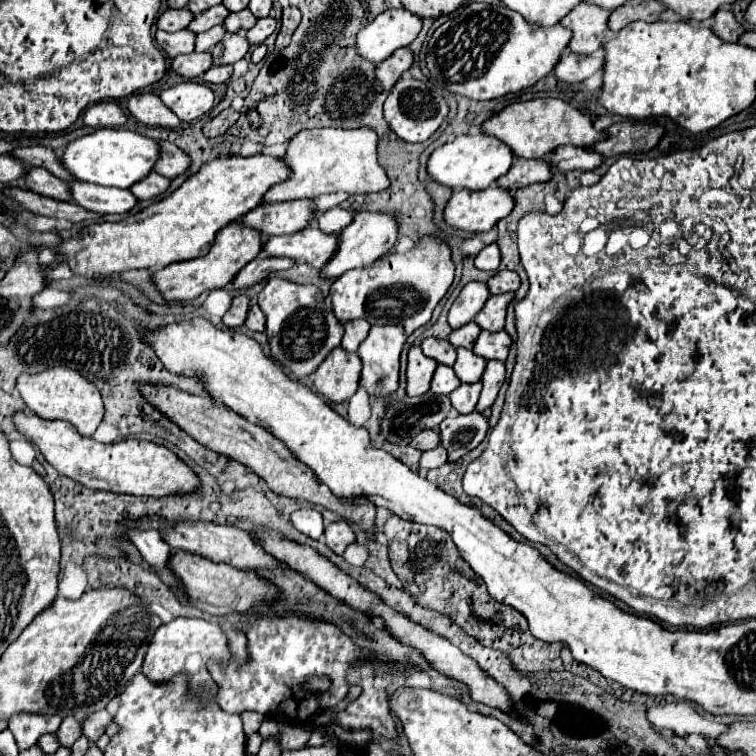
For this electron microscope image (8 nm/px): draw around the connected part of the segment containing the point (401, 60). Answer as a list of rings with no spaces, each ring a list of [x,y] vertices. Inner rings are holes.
[[[409,47],[395,51],[391,57],[387,57],[385,61],[381,61],[377,65],[377,79],[381,81],[381,85],[391,91],[393,85],[399,81],[399,77],[413,65],[413,51]]]

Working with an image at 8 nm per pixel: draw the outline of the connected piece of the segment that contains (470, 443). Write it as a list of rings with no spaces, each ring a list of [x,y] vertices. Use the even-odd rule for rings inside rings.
[[[469,413],[469,415],[453,415],[439,423],[441,447],[447,451],[447,463],[459,461],[465,453],[475,449],[483,437],[487,435],[487,417],[483,413]]]

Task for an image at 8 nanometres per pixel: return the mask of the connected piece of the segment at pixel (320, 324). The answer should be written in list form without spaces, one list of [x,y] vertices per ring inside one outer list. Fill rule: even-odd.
[[[269,277],[259,293],[259,307],[267,317],[265,333],[269,337],[271,355],[281,363],[287,375],[311,375],[325,355],[341,345],[343,325],[325,305],[325,297],[317,285],[299,285],[281,277]]]

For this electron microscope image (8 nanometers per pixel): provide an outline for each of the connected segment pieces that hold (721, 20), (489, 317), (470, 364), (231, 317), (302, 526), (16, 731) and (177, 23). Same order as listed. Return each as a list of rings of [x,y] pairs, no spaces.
[[[721,9],[715,13],[715,25],[713,31],[723,39],[723,41],[737,41],[745,29],[739,25],[731,9]]]
[[[501,293],[501,295],[491,295],[485,303],[485,307],[477,313],[475,323],[481,329],[487,331],[503,331],[505,325],[505,313],[507,313],[507,305],[513,299],[513,293]]]
[[[457,349],[457,361],[453,365],[455,375],[461,379],[461,383],[477,383],[485,371],[485,359],[479,359],[469,349]]]
[[[237,295],[237,297],[233,299],[231,309],[223,315],[223,323],[225,323],[229,329],[241,327],[241,325],[245,323],[245,319],[247,319],[249,307],[251,307],[251,299],[249,299],[249,295]]]
[[[305,507],[305,509],[291,513],[291,523],[299,533],[311,539],[319,539],[323,535],[323,519],[321,519],[321,513],[315,509]]]
[[[19,713],[9,719],[9,729],[15,735],[19,749],[29,749],[37,743],[37,739],[45,733],[57,731],[61,725],[61,717],[53,714]]]
[[[167,9],[159,19],[157,19],[157,27],[163,31],[181,31],[191,23],[193,15],[187,9]]]

